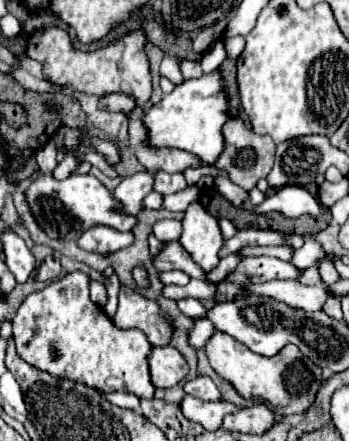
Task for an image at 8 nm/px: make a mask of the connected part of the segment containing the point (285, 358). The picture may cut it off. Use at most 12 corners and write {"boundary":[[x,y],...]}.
{"boundary":[[215,331],[205,353],[241,397],[309,409],[321,367],[297,345],[261,357]]}

